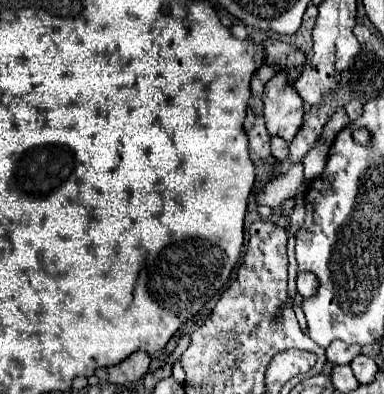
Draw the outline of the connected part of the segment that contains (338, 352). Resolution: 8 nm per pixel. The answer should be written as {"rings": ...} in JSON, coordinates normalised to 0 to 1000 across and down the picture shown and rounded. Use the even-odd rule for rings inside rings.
{"rings":[[[870,865],[854,886],[849,886],[849,906],[859,921],[870,926],[906,926],[927,901],[938,901],[943,881],[938,876],[901,876],[885,865]]]}

